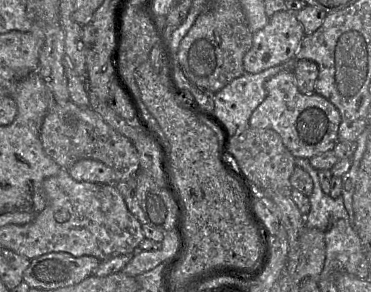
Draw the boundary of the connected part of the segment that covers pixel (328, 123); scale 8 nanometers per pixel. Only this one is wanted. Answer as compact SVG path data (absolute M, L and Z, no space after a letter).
M280 72L265 83L267 95L253 111L248 126L276 131L285 147L296 158L310 159L333 149L338 142L341 116L338 109L326 98L316 93L305 95L299 92L293 72Z

